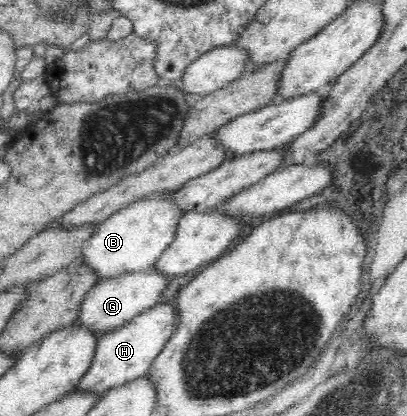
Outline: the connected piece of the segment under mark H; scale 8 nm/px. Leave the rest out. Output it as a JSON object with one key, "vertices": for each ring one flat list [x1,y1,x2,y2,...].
{"vertices":[[174,301,157,303,144,310,139,316,135,316,135,319,130,320,125,326,99,336,89,368,86,368,85,374,81,376,71,391,88,392,93,396,101,397,112,388,146,376,150,364,157,353,161,352,165,341,174,329,176,323,174,314]]}

